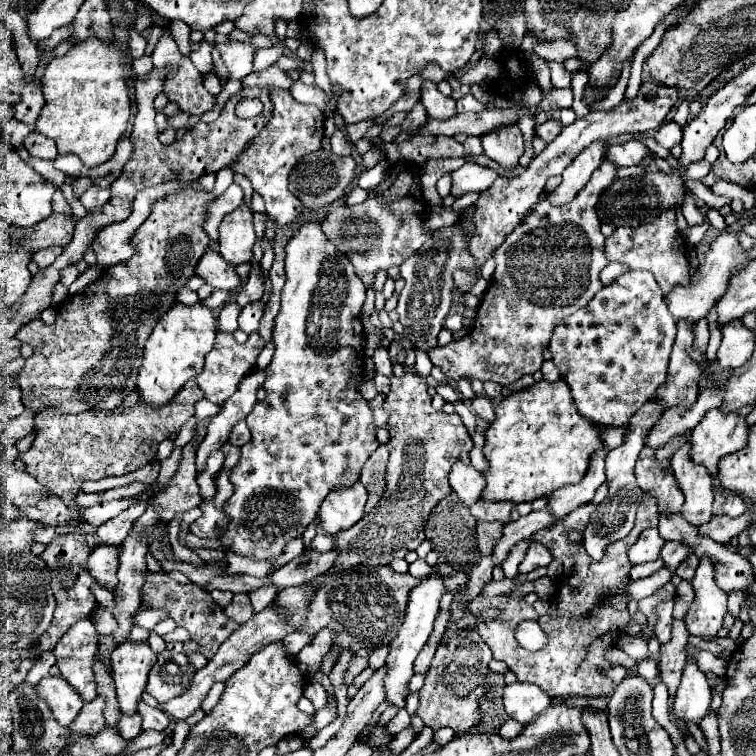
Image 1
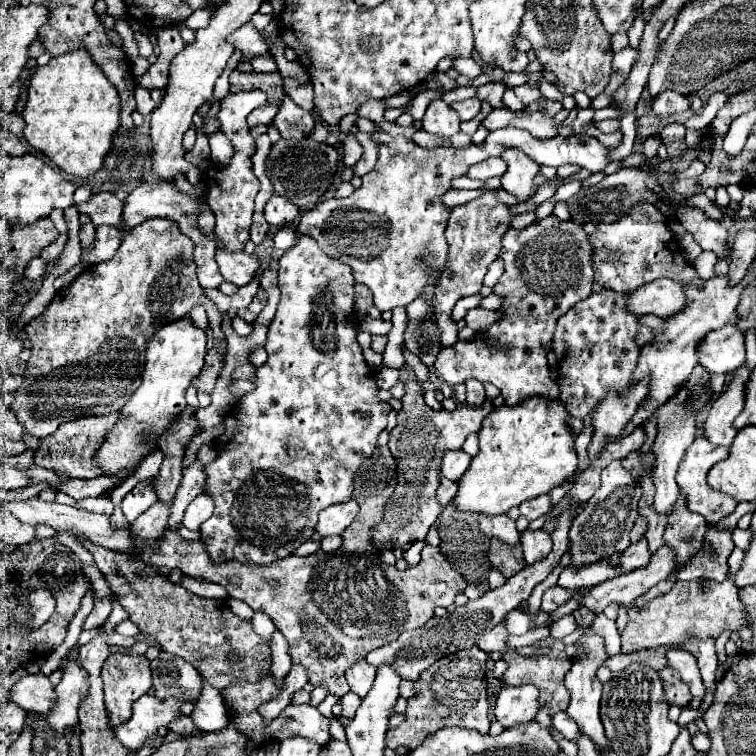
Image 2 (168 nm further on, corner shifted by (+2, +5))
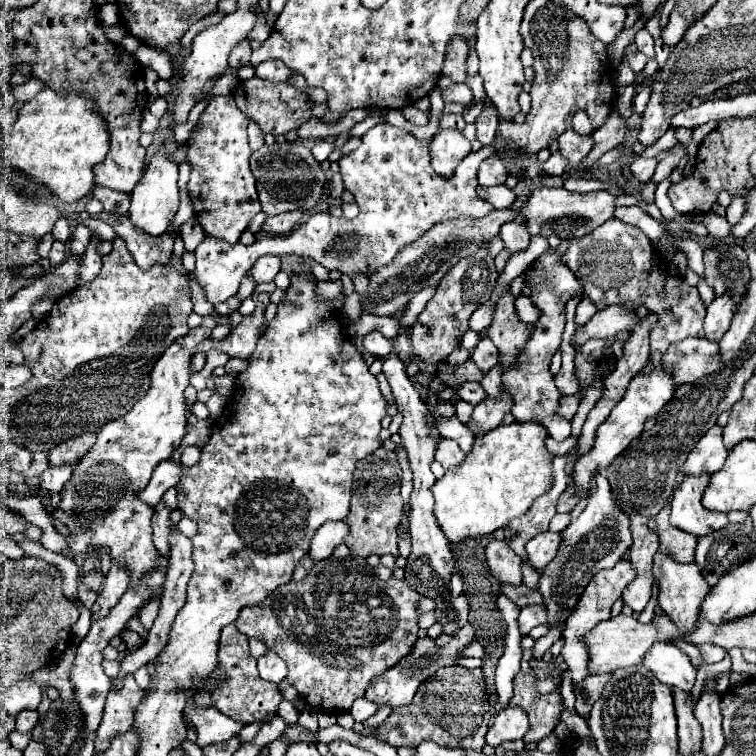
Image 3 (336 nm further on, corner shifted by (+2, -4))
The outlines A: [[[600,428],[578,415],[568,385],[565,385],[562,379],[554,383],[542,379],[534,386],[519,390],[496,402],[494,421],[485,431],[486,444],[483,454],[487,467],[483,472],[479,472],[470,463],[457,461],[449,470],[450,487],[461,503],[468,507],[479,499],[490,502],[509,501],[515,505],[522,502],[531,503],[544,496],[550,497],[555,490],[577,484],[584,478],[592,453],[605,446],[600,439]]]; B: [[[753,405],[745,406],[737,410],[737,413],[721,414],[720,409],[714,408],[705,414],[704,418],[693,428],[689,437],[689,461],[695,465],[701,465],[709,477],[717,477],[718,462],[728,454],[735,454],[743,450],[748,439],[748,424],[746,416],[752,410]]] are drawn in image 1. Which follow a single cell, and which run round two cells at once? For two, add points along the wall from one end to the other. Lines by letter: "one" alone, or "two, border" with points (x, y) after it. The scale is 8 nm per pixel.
A: two, border (481, 472), (484, 478), (484, 486), (480, 491), (481, 498)
B: one

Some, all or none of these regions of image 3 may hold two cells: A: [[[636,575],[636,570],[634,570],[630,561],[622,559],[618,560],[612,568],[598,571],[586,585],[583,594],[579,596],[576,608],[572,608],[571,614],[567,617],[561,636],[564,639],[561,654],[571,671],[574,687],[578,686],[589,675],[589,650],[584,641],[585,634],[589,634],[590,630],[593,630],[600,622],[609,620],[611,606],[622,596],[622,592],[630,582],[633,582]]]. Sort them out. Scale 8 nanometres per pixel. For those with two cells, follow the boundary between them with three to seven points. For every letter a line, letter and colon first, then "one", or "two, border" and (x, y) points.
A: one

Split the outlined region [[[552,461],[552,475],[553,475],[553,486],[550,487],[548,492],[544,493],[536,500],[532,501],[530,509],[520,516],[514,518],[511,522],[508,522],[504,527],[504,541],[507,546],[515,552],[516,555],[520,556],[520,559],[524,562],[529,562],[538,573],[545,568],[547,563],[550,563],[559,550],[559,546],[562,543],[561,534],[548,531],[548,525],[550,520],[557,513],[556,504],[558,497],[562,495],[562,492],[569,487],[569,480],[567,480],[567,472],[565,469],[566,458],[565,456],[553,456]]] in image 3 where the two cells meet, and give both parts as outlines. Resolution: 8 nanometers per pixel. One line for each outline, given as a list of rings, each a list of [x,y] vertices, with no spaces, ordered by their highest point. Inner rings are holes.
[[[553,456],[551,461],[553,486],[550,487],[548,492],[533,500],[530,509],[523,516],[514,518],[504,527],[503,540],[524,562],[529,562],[525,550],[526,543],[541,532],[548,531],[550,520],[557,513],[558,497],[569,487],[565,469],[567,463],[565,456]]]
[[[541,532],[526,543],[526,554],[529,561],[538,573],[550,563],[559,550],[562,543],[561,534],[554,532]]]

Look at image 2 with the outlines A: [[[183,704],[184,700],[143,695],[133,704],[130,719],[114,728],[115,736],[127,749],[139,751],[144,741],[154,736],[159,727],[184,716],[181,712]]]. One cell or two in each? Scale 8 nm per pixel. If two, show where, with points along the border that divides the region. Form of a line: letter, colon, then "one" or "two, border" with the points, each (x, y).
A: one

